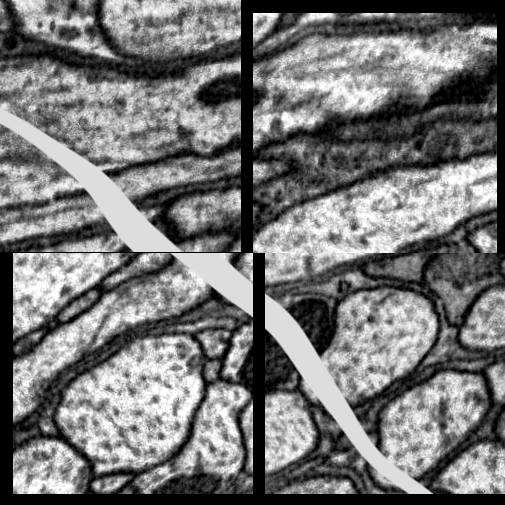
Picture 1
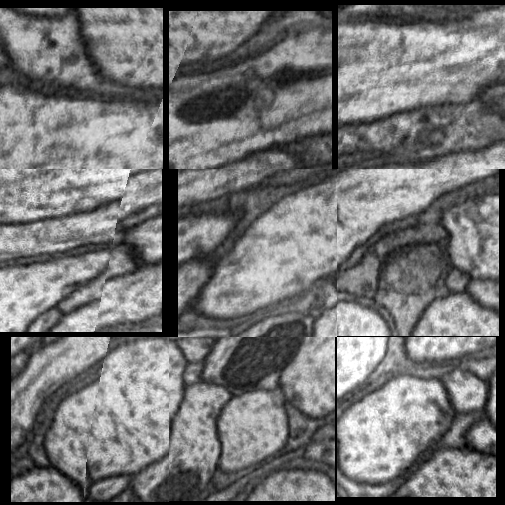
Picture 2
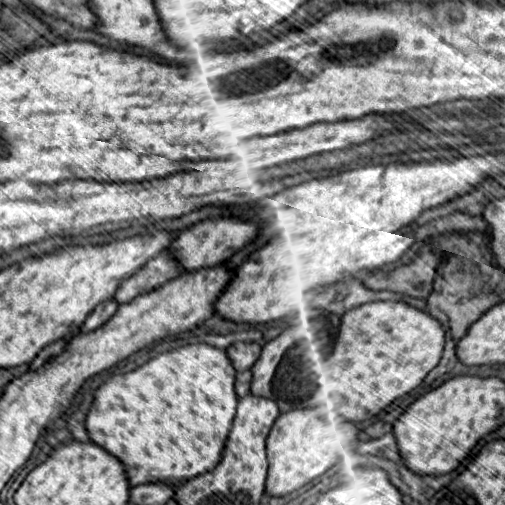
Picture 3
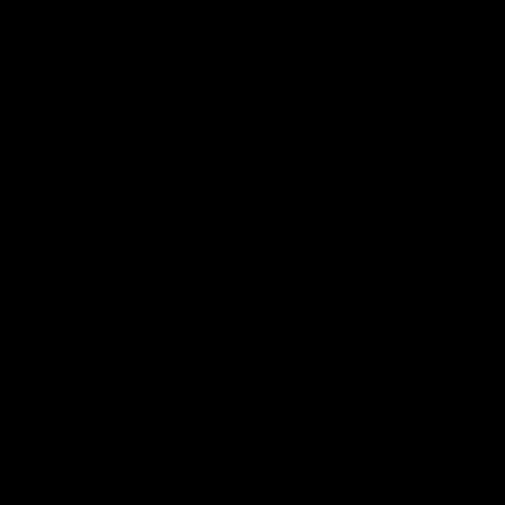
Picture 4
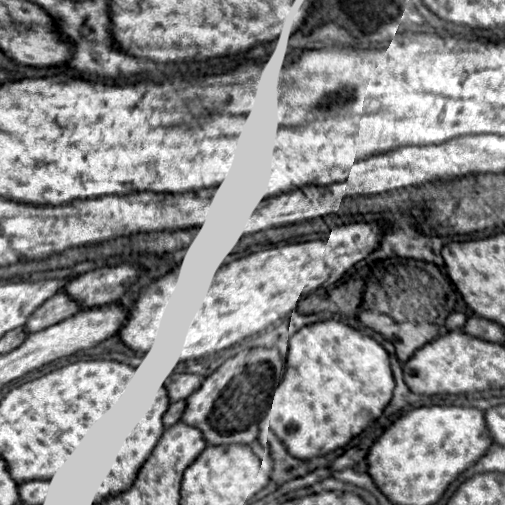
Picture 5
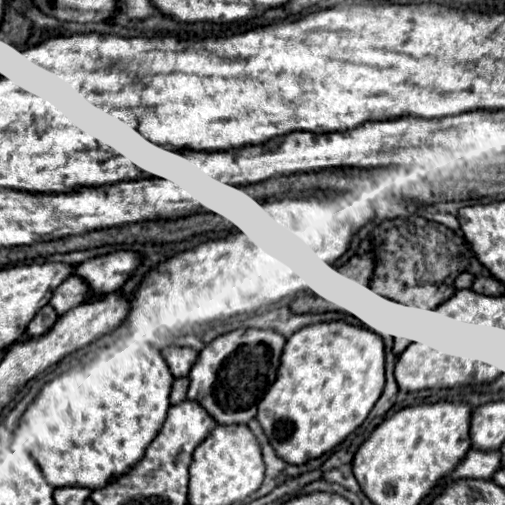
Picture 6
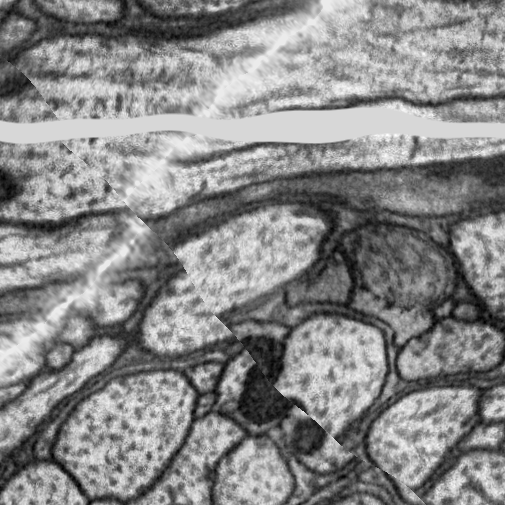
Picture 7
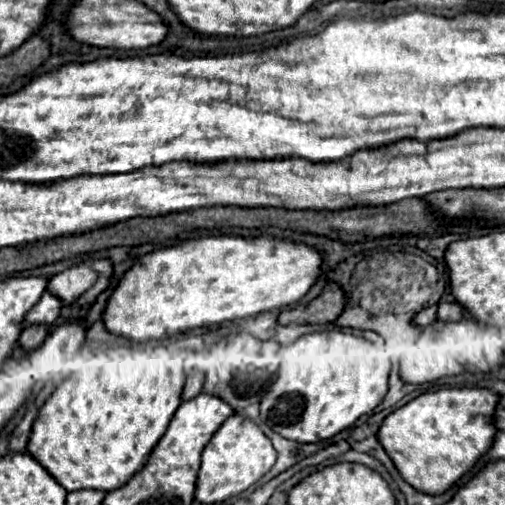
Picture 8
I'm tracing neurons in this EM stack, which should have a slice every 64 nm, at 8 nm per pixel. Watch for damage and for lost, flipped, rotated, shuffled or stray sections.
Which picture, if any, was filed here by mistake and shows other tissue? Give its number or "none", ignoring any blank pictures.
none

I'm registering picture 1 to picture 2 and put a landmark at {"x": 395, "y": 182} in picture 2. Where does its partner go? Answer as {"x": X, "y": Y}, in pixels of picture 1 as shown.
{"x": 415, "y": 200}

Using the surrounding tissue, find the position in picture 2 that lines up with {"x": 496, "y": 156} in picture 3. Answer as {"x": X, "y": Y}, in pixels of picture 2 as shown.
{"x": 457, "y": 167}

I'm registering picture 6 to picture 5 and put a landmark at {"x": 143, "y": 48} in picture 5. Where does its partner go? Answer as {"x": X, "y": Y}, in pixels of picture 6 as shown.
{"x": 167, "y": 11}

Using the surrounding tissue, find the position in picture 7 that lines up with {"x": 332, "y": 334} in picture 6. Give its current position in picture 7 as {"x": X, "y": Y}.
{"x": 338, "y": 324}

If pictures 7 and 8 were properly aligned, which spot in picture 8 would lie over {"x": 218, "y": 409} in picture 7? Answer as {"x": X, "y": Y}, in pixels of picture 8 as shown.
{"x": 207, "y": 389}

